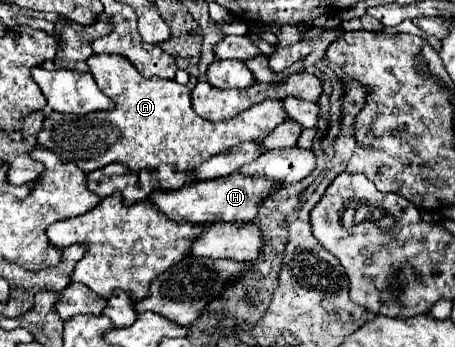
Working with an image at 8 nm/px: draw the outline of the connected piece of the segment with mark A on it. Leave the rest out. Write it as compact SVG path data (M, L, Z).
M94 54L88 60L88 66L98 88L116 104L116 108L86 116L48 112L44 128L38 134L40 146L60 154L64 162L76 162L86 174L112 162L120 162L130 170L152 172L160 164L188 170L240 142L264 138L264 134L270 134L288 118L282 100L266 100L240 112L236 118L208 122L192 110L188 86L182 86L176 80L144 78L118 54Z

